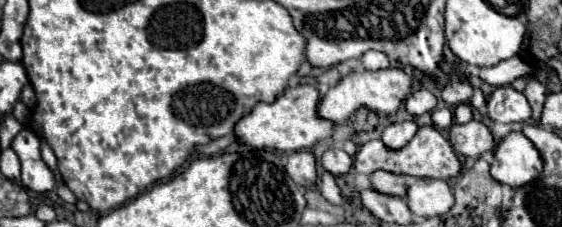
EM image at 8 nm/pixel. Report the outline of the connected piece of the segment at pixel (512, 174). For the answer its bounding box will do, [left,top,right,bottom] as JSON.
[492,131,542,189]

